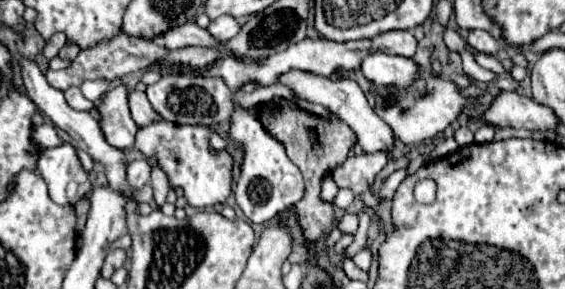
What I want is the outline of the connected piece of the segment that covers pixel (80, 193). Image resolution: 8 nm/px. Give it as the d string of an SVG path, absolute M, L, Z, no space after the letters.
M63 143L39 155L37 171L49 185L49 195L59 205L75 205L91 191L91 181L83 171L73 145Z

